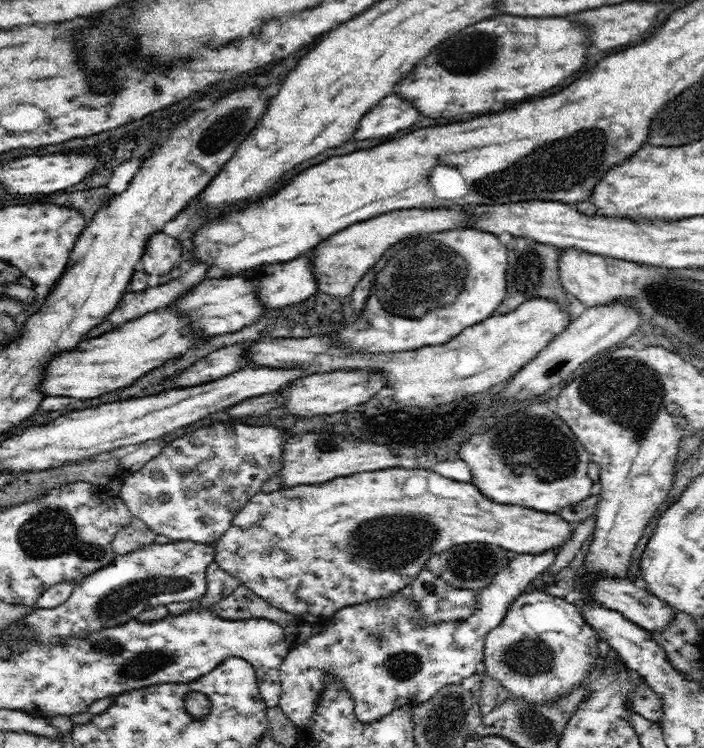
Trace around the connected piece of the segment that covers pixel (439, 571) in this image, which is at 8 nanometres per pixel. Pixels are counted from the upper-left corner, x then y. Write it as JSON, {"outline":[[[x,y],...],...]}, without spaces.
{"outline":[[[468,542],[464,545],[452,546],[440,554],[430,554],[426,562],[426,567],[438,578],[444,579],[456,588],[466,588],[478,591],[480,588],[488,587],[492,580],[499,574],[504,566],[508,566],[508,554],[502,550],[502,547],[493,544]]]}

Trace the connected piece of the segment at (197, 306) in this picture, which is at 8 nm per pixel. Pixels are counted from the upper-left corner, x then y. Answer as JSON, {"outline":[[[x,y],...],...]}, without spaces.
{"outline":[[[242,276],[206,278],[204,282],[200,282],[196,286],[196,290],[192,290],[184,298],[180,298],[180,302],[174,304],[174,308],[182,310],[192,320],[192,326],[198,334],[206,334],[206,336],[242,330],[244,326],[250,326],[256,320],[260,320],[268,311],[264,310],[262,302],[256,298],[254,282],[250,282]]]}

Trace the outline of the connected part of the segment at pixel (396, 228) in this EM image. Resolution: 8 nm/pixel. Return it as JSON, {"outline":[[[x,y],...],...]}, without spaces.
{"outline":[[[394,210],[392,214],[376,216],[368,222],[360,222],[356,226],[348,226],[334,234],[332,238],[320,242],[314,248],[314,277],[318,283],[319,293],[325,296],[338,296],[338,298],[349,298],[352,290],[360,278],[367,274],[368,270],[382,258],[384,250],[388,250],[392,244],[400,242],[402,238],[410,236],[422,236],[432,232],[444,232],[454,228],[470,228],[468,224],[468,212],[462,210]]]}

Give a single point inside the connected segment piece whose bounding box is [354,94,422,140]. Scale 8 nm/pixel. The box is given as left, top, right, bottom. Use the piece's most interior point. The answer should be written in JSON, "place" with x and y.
{"place":[393,114]}

